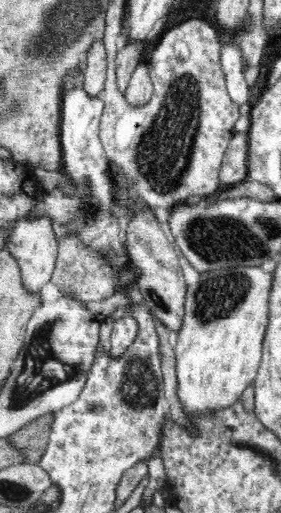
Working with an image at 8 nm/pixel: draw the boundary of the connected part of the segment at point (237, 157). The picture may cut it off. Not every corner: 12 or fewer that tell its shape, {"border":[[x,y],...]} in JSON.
{"border":[[235,131],[219,171],[226,185],[247,179],[248,133]]}

